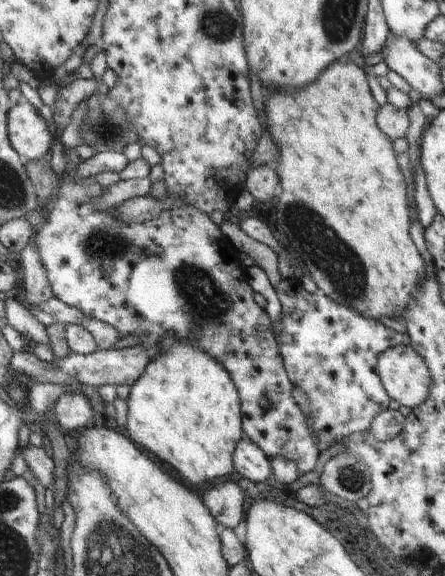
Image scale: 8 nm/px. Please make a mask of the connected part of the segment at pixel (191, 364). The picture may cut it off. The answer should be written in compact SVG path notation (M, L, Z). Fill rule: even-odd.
M176 341L172 347L164 349L156 359L149 361L144 373L132 385L127 404L128 419L126 432L130 440L147 453L158 457L160 464L166 463L178 471L180 477L187 479L194 487L202 487L218 477L235 475L233 455L236 443L245 436L242 430L242 413L238 391L228 371L212 359L206 351L194 347L188 341Z

